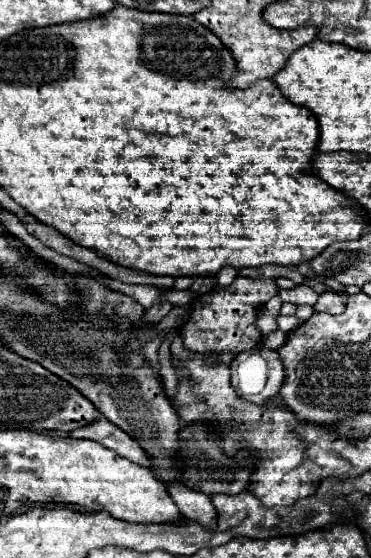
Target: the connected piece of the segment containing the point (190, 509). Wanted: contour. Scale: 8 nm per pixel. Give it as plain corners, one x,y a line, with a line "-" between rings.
164,481
164,485
184,517
200,519
200,523
208,523
210,527
216,523
216,511
212,511
212,501
208,495
192,491
180,481

